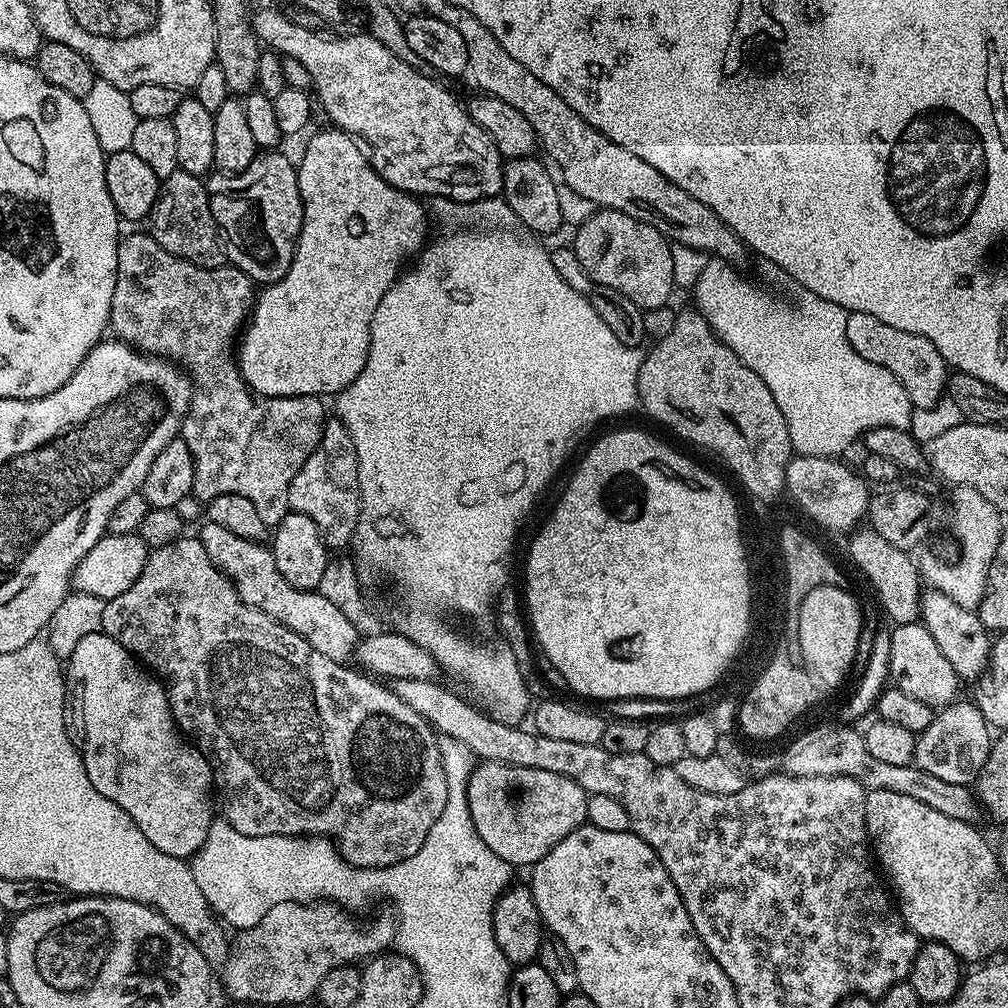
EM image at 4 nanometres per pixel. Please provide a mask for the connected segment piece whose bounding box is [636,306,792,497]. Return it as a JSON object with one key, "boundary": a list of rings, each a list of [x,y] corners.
{"boundary":[[[695,307],[677,311],[674,330],[666,334],[666,338],[651,345],[648,356],[640,361],[638,374],[639,403],[656,420],[661,420],[672,432],[677,432],[684,440],[692,444],[701,444],[709,448],[721,460],[730,462],[736,471],[747,481],[749,488],[760,496],[769,497],[780,488],[783,479],[784,462],[792,449],[790,430],[786,426],[786,418],[782,410],[778,410],[778,402],[774,402],[774,394],[770,394],[770,386],[730,350],[716,336],[716,332],[706,322],[706,318]]]}

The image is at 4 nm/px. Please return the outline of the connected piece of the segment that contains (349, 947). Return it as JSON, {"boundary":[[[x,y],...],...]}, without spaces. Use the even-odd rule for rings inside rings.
{"boundary":[[[278,902],[278,906],[266,910],[262,922],[243,929],[237,935],[240,937],[231,941],[222,969],[222,987],[225,993],[236,1000],[245,1000],[248,1004],[300,1004],[303,1000],[311,1001],[322,978],[326,978],[330,970],[343,964],[356,964],[383,953],[395,941],[396,925],[391,919],[388,921],[386,917],[380,916],[363,928],[352,916],[355,915],[351,911],[331,902]]]}

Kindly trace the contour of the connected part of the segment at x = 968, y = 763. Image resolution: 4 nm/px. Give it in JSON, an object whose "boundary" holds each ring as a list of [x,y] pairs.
{"boundary":[[[953,702],[939,709],[927,728],[918,733],[916,738],[915,765],[942,782],[971,785],[980,777],[982,766],[992,749],[993,729],[982,718],[975,703],[960,704]]]}

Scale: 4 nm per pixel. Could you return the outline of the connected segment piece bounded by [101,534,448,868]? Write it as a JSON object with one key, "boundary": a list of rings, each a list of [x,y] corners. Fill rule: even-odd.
{"boundary":[[[185,534],[170,542],[170,546],[149,551],[146,566],[142,566],[142,574],[138,574],[138,582],[134,582],[126,594],[118,594],[118,598],[107,601],[101,626],[107,636],[131,652],[166,685],[176,727],[195,744],[212,768],[212,783],[218,797],[219,811],[220,808],[224,811],[221,812],[223,819],[234,826],[234,830],[247,836],[329,837],[338,842],[344,861],[355,868],[385,868],[406,858],[414,858],[414,854],[422,850],[422,842],[426,842],[430,826],[434,826],[434,822],[441,820],[448,811],[448,779],[437,733],[425,722],[422,714],[410,710],[410,706],[406,706],[406,702],[402,702],[402,698],[398,698],[391,687],[384,685],[383,688],[379,679],[347,663],[326,658],[326,654],[314,650],[306,638],[294,634],[294,630],[282,626],[282,622],[274,622],[270,614],[262,614],[262,610],[242,602],[230,578],[221,568],[214,566],[210,554],[206,554],[206,546],[202,546],[199,538],[192,537],[191,540],[190,536]]]}

